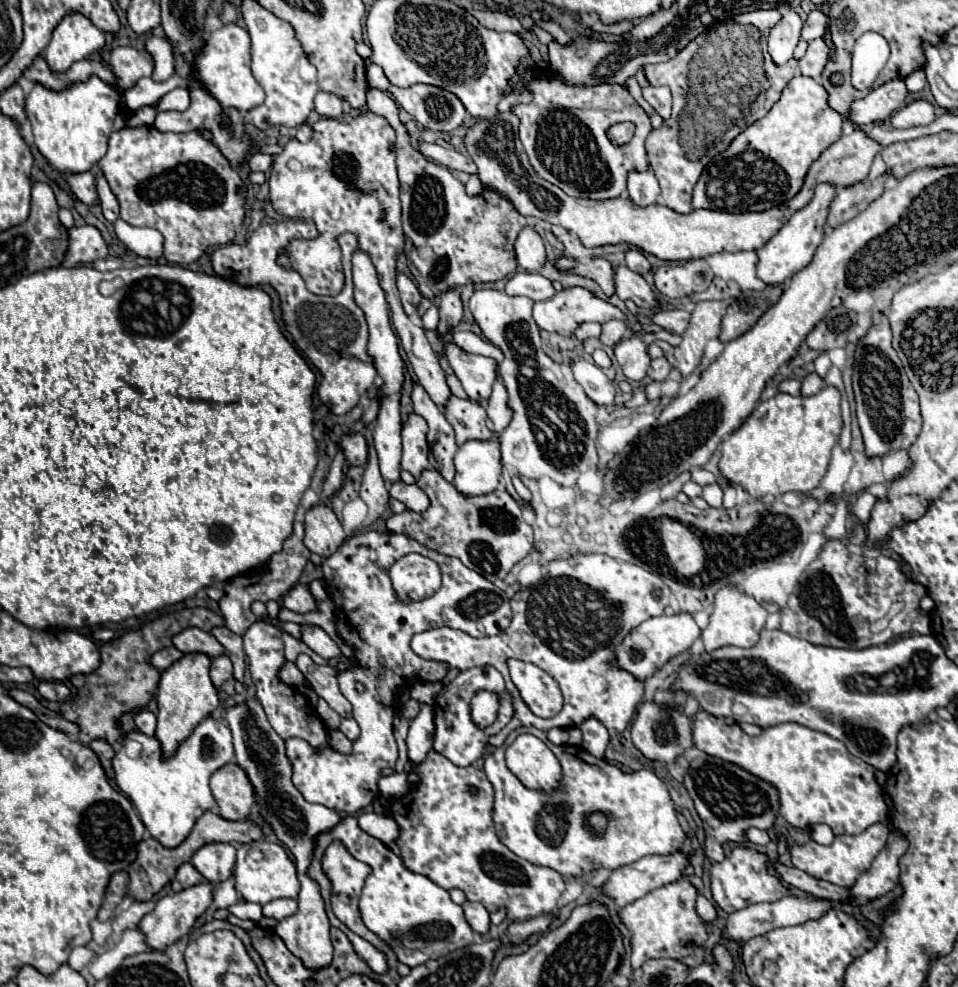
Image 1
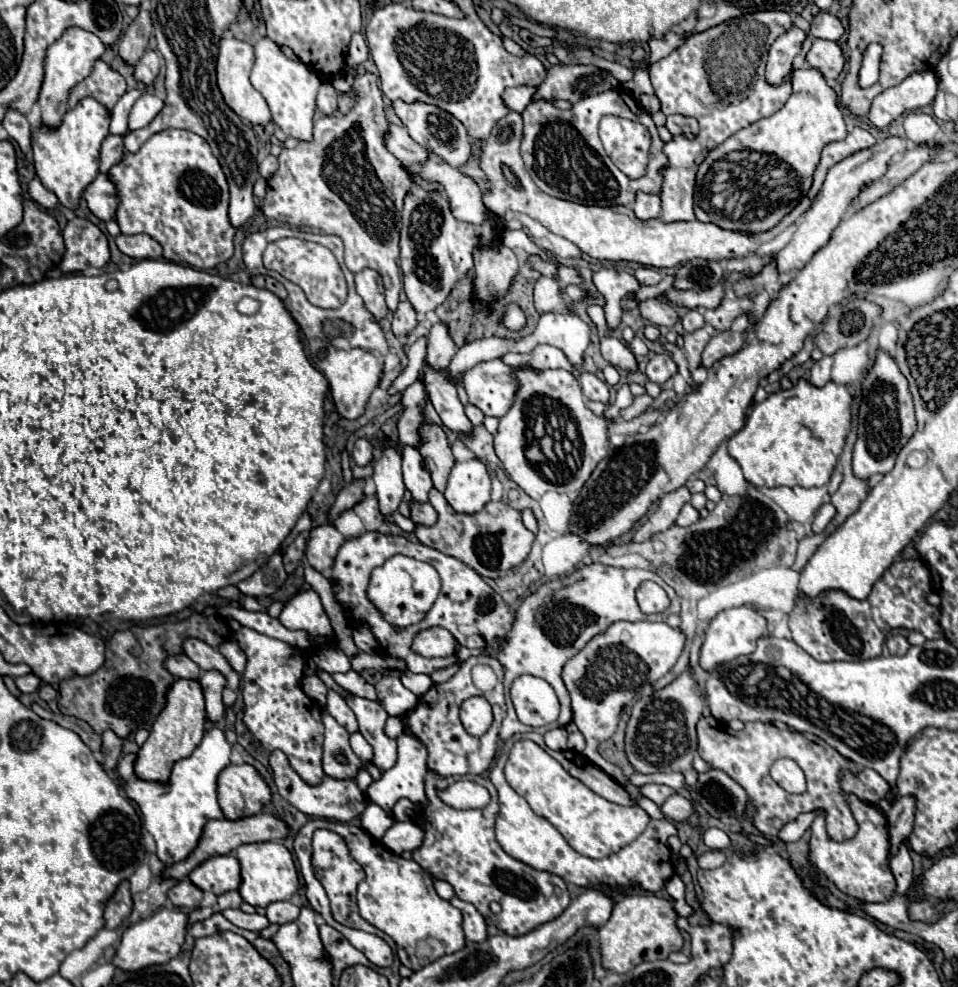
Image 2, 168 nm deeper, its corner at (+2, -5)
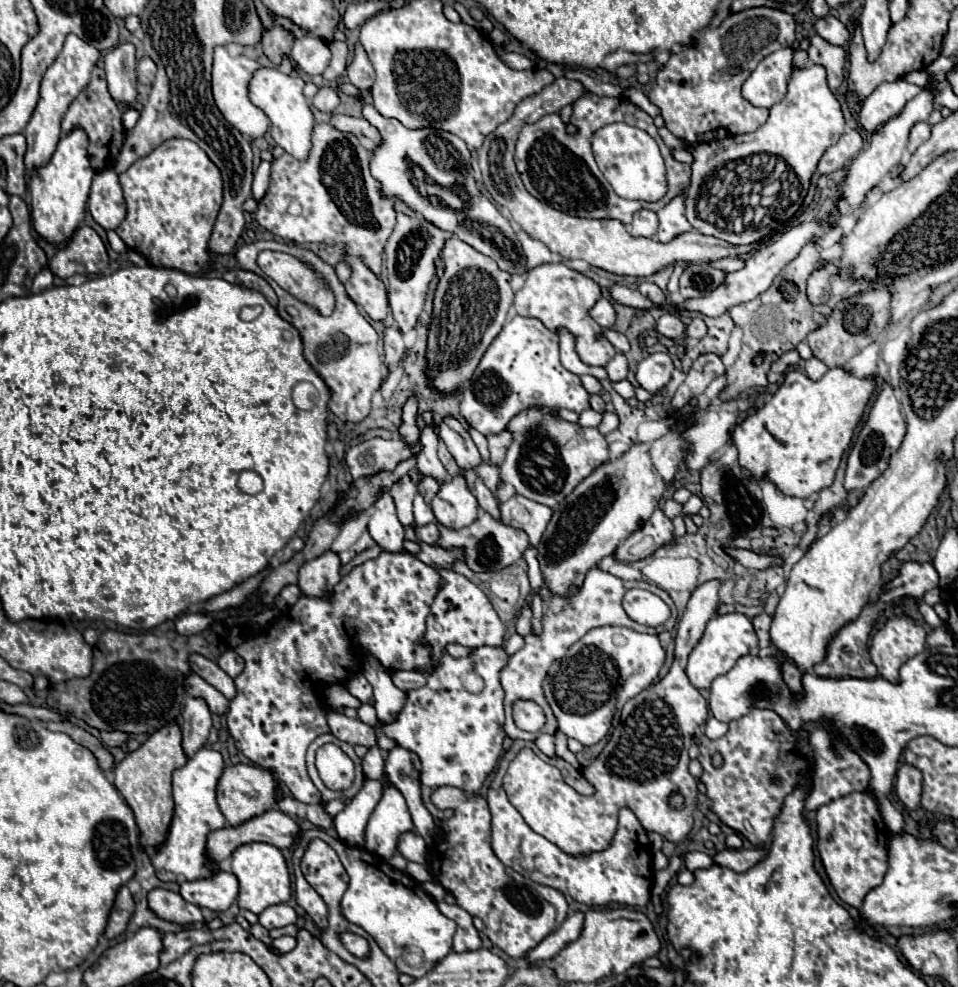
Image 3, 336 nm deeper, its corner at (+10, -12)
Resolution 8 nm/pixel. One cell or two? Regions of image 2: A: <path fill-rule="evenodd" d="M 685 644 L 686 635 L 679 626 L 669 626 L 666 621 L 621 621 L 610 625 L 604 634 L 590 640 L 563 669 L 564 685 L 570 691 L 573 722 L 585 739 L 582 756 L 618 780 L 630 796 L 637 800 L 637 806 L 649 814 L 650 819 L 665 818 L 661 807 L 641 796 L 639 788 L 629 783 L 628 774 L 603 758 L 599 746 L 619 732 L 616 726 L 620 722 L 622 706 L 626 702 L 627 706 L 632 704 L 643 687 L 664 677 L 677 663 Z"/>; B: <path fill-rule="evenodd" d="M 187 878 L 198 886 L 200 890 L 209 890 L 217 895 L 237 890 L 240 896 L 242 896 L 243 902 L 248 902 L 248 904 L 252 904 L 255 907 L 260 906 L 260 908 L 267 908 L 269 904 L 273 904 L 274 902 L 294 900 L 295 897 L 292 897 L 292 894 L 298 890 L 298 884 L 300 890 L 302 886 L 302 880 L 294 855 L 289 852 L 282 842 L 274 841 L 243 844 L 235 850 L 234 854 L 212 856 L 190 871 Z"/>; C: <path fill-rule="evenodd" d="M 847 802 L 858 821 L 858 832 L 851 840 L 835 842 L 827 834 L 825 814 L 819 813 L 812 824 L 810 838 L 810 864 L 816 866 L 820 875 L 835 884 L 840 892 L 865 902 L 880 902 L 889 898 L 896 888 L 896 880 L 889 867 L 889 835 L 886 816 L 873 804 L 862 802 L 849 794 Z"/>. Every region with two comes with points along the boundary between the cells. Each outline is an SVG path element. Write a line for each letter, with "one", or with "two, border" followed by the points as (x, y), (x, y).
A: one
B: two, border (234, 854), (239, 863), (240, 873), (237, 889)
C: one

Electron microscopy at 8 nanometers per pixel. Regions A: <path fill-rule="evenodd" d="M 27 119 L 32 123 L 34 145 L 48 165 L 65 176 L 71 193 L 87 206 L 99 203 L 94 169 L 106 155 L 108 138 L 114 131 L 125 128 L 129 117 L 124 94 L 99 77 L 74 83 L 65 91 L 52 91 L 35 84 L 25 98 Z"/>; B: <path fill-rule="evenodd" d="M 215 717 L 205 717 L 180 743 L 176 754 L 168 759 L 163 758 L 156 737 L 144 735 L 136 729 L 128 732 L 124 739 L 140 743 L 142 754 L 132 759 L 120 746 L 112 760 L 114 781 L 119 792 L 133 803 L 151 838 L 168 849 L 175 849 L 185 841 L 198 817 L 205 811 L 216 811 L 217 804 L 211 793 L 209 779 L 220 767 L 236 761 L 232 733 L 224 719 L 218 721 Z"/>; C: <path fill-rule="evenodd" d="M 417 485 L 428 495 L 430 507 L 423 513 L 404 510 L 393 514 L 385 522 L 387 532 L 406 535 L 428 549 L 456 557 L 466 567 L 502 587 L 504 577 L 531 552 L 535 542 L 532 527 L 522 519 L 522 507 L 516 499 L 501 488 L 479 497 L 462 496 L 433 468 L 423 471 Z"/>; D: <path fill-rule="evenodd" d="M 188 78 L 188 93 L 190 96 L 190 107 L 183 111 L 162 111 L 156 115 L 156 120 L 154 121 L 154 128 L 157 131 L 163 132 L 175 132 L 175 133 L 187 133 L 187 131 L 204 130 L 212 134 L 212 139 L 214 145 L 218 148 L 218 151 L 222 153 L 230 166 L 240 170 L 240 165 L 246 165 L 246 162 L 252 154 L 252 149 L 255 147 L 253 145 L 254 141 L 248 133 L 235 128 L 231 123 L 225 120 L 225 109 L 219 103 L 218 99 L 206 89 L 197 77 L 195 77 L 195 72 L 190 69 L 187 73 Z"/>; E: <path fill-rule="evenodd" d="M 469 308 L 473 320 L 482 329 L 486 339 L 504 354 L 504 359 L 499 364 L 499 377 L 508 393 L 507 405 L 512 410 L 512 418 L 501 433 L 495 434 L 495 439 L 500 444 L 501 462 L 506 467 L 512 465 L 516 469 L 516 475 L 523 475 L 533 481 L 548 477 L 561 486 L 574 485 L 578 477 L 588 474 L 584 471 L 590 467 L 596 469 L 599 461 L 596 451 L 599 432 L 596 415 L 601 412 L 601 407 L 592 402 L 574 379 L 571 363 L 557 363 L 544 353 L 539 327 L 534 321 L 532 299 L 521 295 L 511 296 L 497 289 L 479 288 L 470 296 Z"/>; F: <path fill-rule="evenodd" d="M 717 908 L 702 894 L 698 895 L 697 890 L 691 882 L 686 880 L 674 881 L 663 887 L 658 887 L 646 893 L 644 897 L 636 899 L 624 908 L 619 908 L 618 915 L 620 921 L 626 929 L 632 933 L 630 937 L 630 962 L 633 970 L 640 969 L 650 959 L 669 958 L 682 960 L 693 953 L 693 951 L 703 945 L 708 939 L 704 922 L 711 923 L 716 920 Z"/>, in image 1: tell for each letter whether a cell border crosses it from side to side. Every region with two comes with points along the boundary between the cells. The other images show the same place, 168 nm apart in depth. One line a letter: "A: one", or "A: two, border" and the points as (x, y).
A: two, border (93, 171), (86, 170), (65, 176)
B: one
C: one
D: one
E: one
F: two, border (697, 894), (694, 909), (703, 922)

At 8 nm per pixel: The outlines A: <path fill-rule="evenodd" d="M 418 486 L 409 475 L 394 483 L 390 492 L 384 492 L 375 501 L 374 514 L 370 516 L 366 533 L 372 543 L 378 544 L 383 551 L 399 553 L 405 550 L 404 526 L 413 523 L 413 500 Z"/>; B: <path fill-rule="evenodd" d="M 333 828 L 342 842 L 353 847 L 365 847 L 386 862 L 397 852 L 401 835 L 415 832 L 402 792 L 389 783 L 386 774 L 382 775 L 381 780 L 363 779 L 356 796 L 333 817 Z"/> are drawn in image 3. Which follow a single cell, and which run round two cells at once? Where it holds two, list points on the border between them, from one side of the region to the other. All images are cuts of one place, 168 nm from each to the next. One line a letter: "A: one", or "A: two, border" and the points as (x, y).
A: two, border (389, 492), (395, 506), (396, 516), (403, 526)
B: two, border (381, 780), (381, 797), (368, 817), (364, 829), (365, 846)

